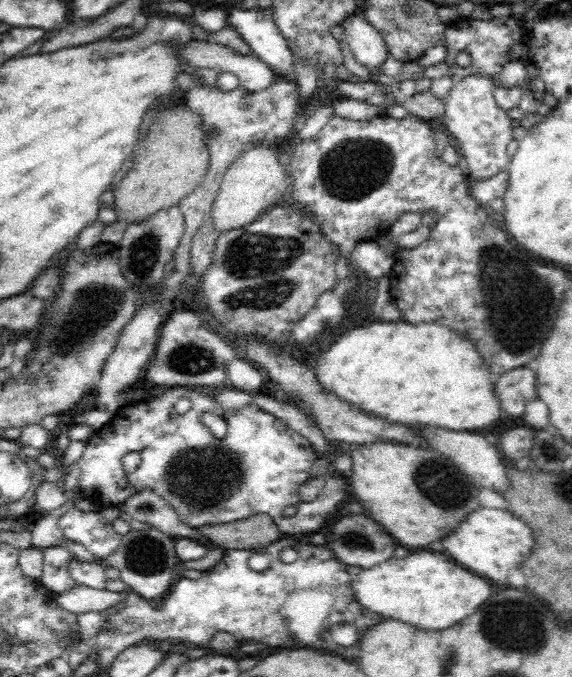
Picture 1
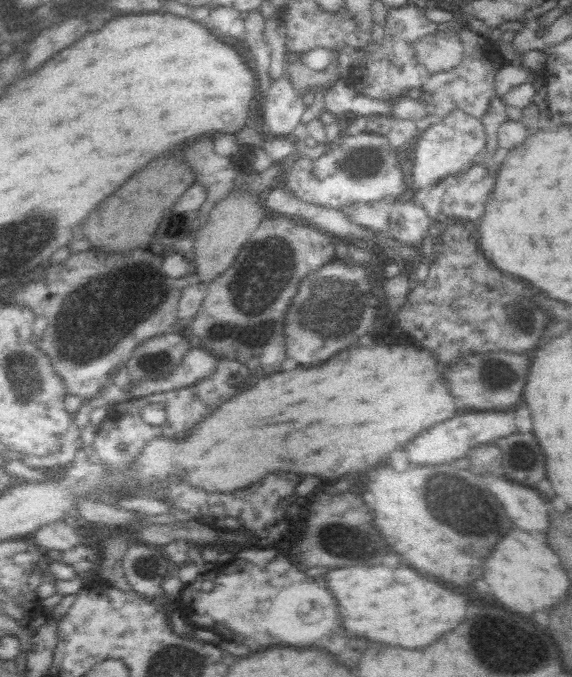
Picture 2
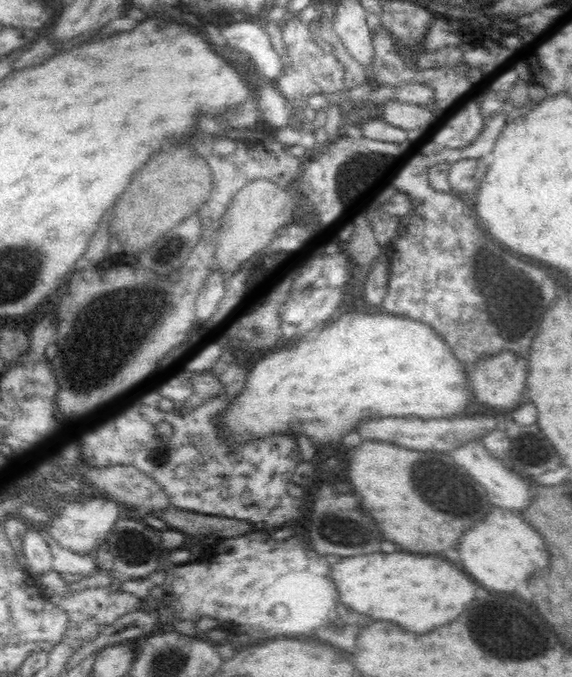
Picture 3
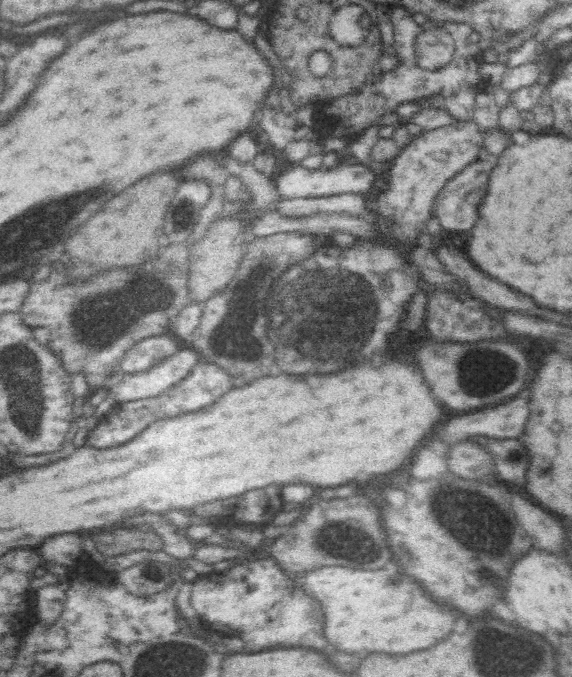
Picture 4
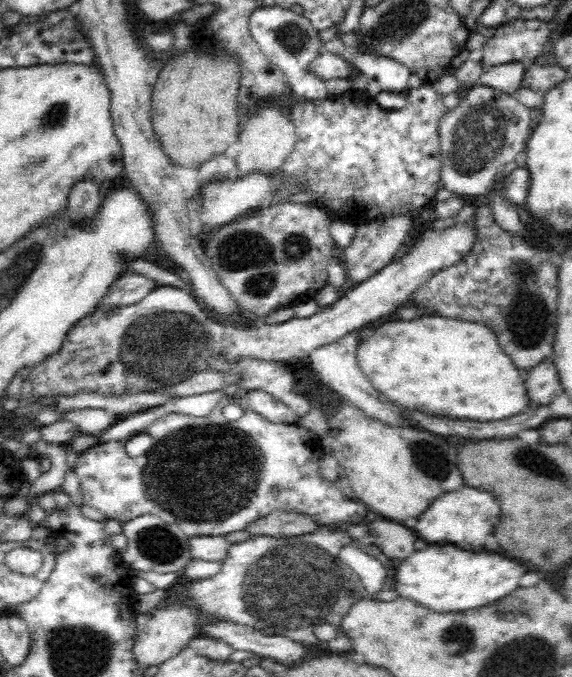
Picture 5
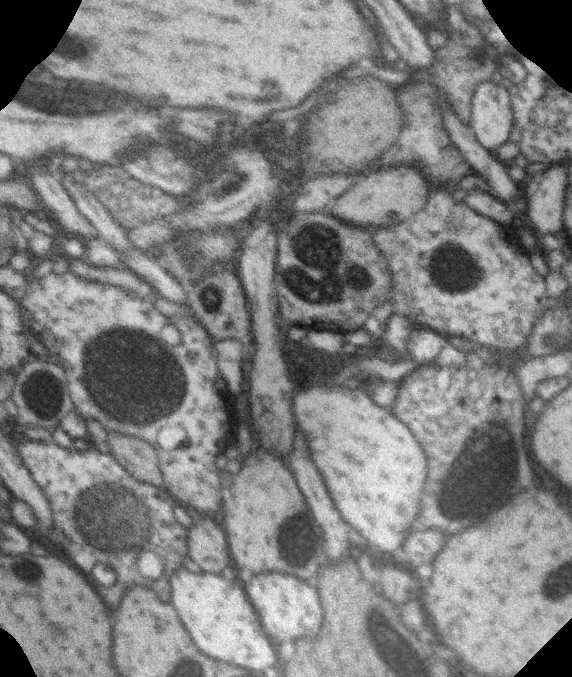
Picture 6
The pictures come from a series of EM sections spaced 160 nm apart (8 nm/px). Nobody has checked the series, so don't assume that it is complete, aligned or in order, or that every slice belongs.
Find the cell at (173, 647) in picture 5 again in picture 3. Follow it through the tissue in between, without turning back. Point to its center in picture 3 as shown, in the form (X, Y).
(111, 665)

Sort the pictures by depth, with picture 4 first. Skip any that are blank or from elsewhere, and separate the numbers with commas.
4, 2, 3, 1, 6, 5

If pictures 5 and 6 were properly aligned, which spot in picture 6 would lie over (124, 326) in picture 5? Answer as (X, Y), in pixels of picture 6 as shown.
(180, 215)

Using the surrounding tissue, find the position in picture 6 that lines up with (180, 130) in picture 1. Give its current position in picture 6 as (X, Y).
(358, 116)

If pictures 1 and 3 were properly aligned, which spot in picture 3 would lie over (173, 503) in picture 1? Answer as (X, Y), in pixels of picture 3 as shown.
(162, 488)

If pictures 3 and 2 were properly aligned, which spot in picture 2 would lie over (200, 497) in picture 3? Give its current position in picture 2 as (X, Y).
(209, 510)

